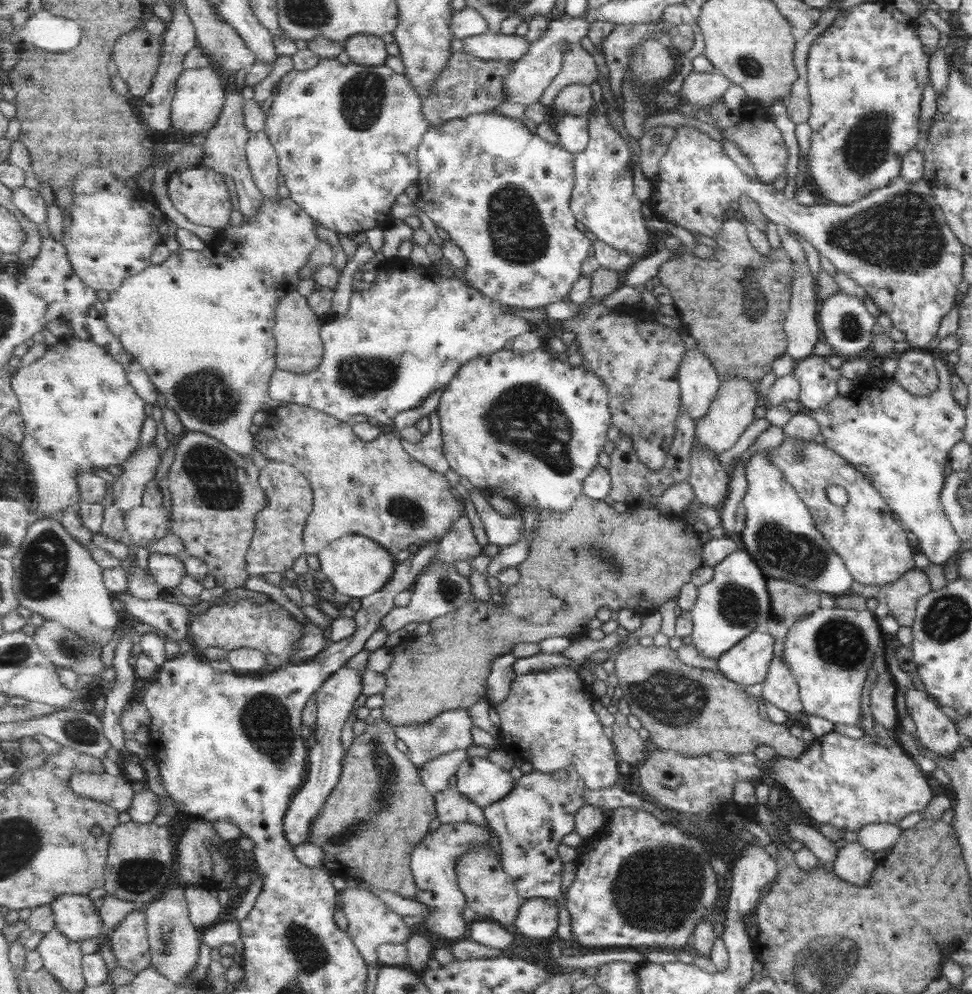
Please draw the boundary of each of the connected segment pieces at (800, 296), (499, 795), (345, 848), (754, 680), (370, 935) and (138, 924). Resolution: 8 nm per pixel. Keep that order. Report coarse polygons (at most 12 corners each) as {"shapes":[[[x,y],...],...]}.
{"shapes":[[[780,229],[781,249],[793,265],[782,326],[787,354],[796,362],[821,340],[805,256]],[[487,757],[461,761],[457,790],[481,808],[515,783]],[[393,725],[354,738],[309,842],[414,899],[435,794]],[[758,629],[719,655],[720,673],[763,683],[775,648]],[[346,886],[338,902],[347,932],[369,967],[381,944],[411,927],[373,891]],[[133,909],[111,934],[118,963],[133,974],[152,964],[148,918]]]}

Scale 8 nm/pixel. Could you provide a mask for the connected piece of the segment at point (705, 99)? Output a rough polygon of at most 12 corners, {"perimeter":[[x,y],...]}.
{"perimeter":[[691,71],[679,94],[695,109],[721,99],[731,83],[719,72]]}

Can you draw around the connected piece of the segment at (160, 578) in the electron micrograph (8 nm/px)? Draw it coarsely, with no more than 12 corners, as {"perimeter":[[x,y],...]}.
{"perimeter":[[152,552],[147,569],[161,588],[173,588],[187,574],[182,557]]}

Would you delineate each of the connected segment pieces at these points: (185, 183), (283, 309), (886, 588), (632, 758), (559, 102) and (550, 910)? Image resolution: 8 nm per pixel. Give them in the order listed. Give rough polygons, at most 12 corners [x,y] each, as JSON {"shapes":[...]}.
{"shapes":[[[173,171],[168,195],[191,223],[219,230],[231,220],[223,173]],[[289,293],[277,305],[278,367],[319,369],[323,319],[308,297]],[[913,568],[880,586],[883,603],[898,626],[911,626],[918,598],[930,590]],[[617,712],[611,726],[619,760],[631,765],[648,758],[647,741]],[[572,84],[552,106],[564,115],[585,117],[593,108],[589,85]],[[524,900],[515,928],[529,938],[559,931],[557,901]]]}

